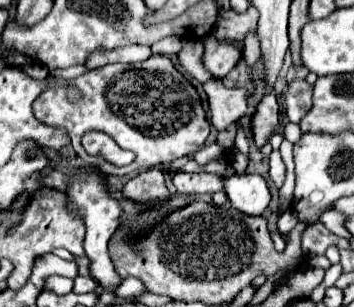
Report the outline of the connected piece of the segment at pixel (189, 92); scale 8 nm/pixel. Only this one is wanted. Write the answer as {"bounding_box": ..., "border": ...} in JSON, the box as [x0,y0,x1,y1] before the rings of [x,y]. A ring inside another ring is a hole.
{"bounding_box":[34,55,212,175],"border":[[[152,55],[144,63],[134,65],[106,65],[72,79],[70,85],[84,91],[82,103],[70,103],[66,99],[66,87],[48,89],[34,101],[34,115],[42,123],[64,127],[72,137],[76,155],[104,175],[130,175],[172,163],[198,151],[210,135],[212,125],[206,119],[198,91],[166,55]],[[86,131],[108,133],[122,149],[136,153],[134,163],[128,167],[116,167],[100,157],[88,155],[82,147],[82,135]]]}

